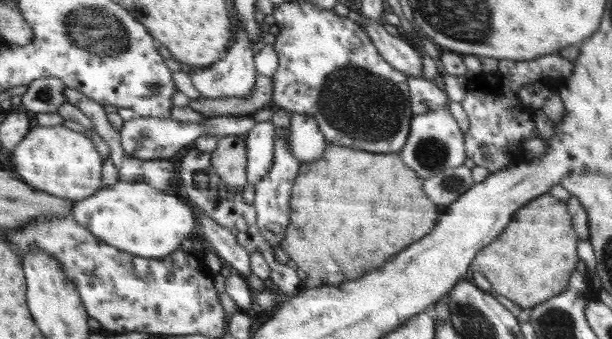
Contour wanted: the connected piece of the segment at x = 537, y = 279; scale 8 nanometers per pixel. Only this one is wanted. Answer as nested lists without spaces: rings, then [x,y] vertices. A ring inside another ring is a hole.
[[[550,193],[529,202],[515,215],[501,236],[483,248],[473,260],[474,271],[480,272],[493,287],[493,292],[525,308],[558,297],[569,288],[569,276],[575,270],[577,236],[573,232],[567,207]]]

